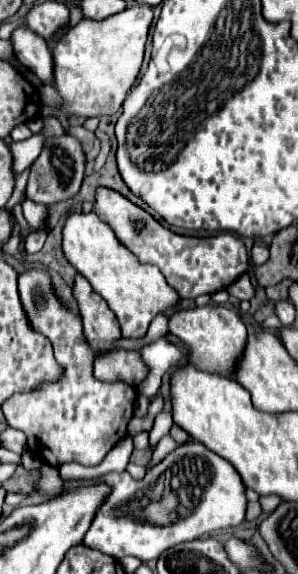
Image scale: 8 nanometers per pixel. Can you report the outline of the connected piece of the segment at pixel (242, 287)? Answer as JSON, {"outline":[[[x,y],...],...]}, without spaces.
{"outline":[[[249,273],[239,275],[239,279],[227,287],[227,293],[229,293],[231,297],[237,297],[237,299],[251,299],[251,297],[255,295],[255,287],[253,287],[253,283],[251,283]]]}

